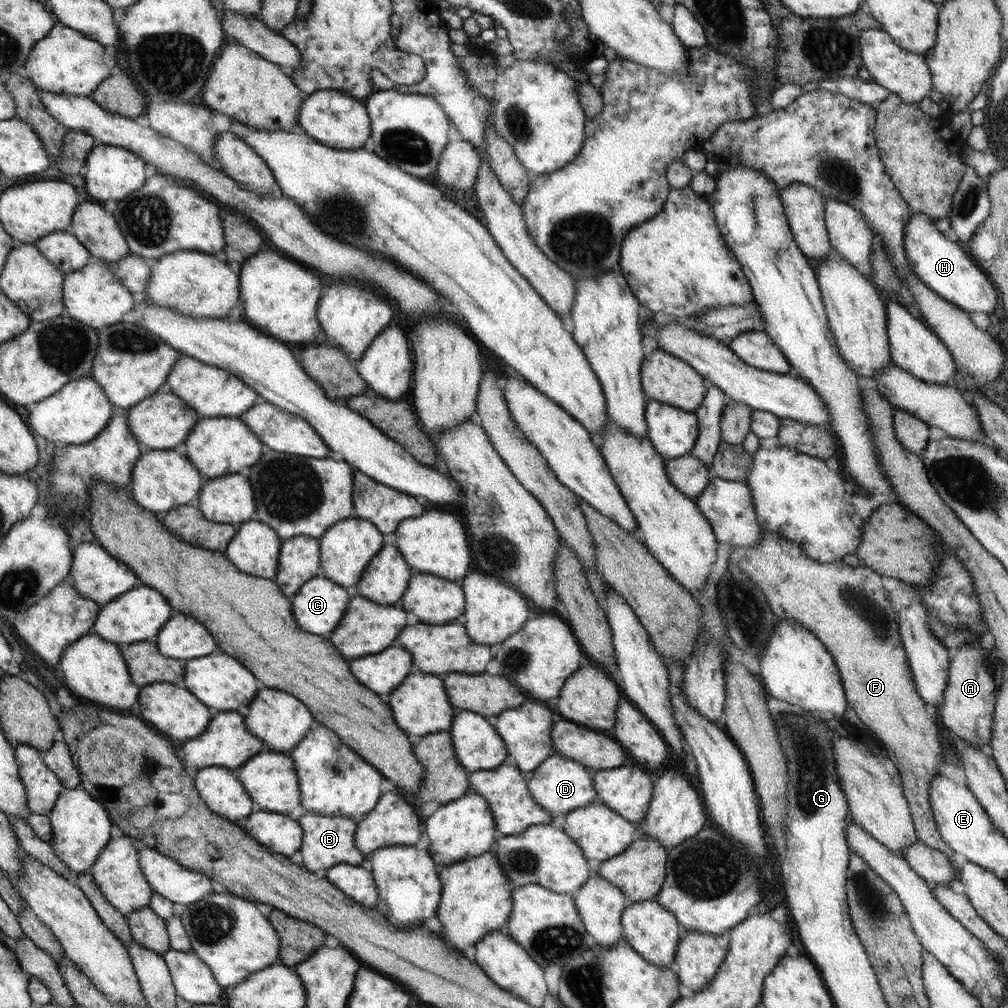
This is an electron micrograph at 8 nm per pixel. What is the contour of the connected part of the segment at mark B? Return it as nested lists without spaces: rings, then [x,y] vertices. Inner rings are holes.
[[[309,813],[298,818],[303,827],[303,844],[299,848],[302,853],[304,869],[316,874],[318,871],[329,871],[340,863],[360,865],[364,860],[362,849],[355,844],[358,823],[347,816],[324,816]]]

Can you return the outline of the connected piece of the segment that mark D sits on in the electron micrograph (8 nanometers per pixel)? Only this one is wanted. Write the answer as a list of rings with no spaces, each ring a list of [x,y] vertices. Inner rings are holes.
[[[555,753],[544,760],[543,765],[537,771],[529,774],[527,780],[536,805],[540,805],[540,808],[556,817],[561,814],[567,815],[571,811],[587,807],[597,801],[599,793],[596,791],[593,776],[594,772],[587,766],[577,764],[572,759]]]

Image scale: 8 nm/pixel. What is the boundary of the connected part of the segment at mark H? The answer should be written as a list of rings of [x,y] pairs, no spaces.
[[[914,212],[906,228],[904,240],[911,262],[912,272],[920,276],[920,281],[944,300],[964,311],[994,312],[998,304],[998,292],[990,278],[970,260],[959,242],[952,242],[938,230],[935,220],[925,214]]]

